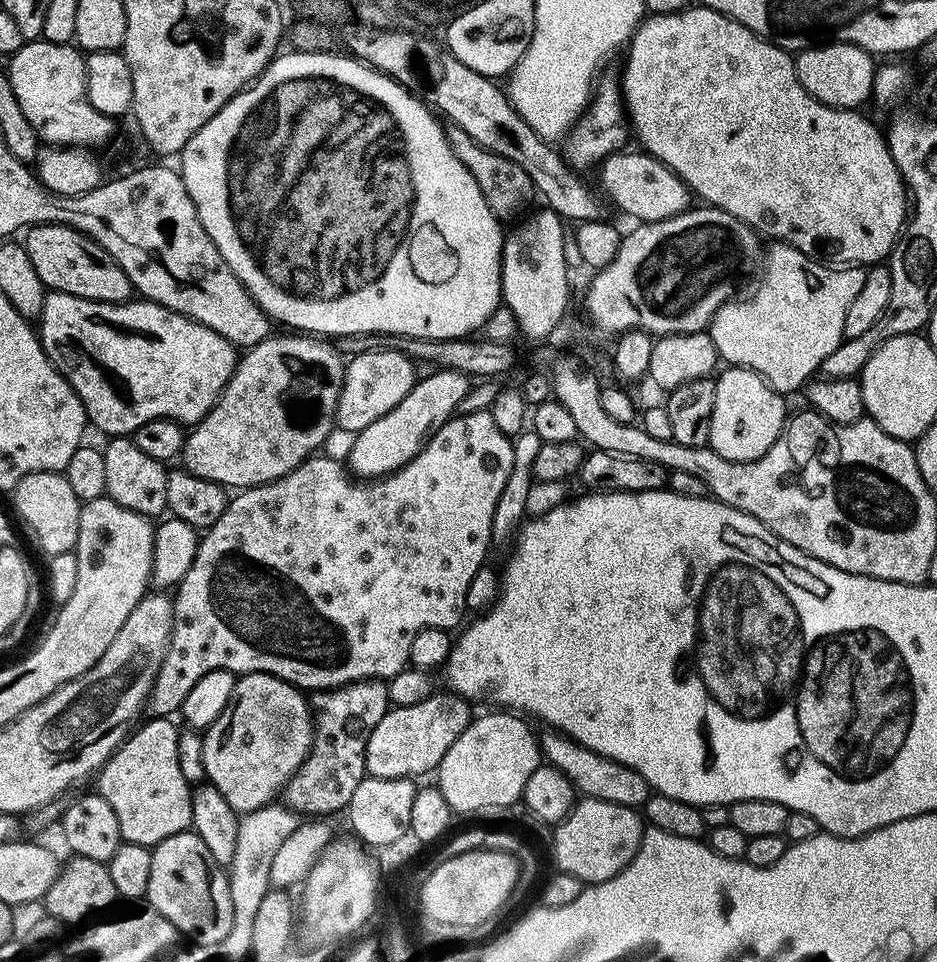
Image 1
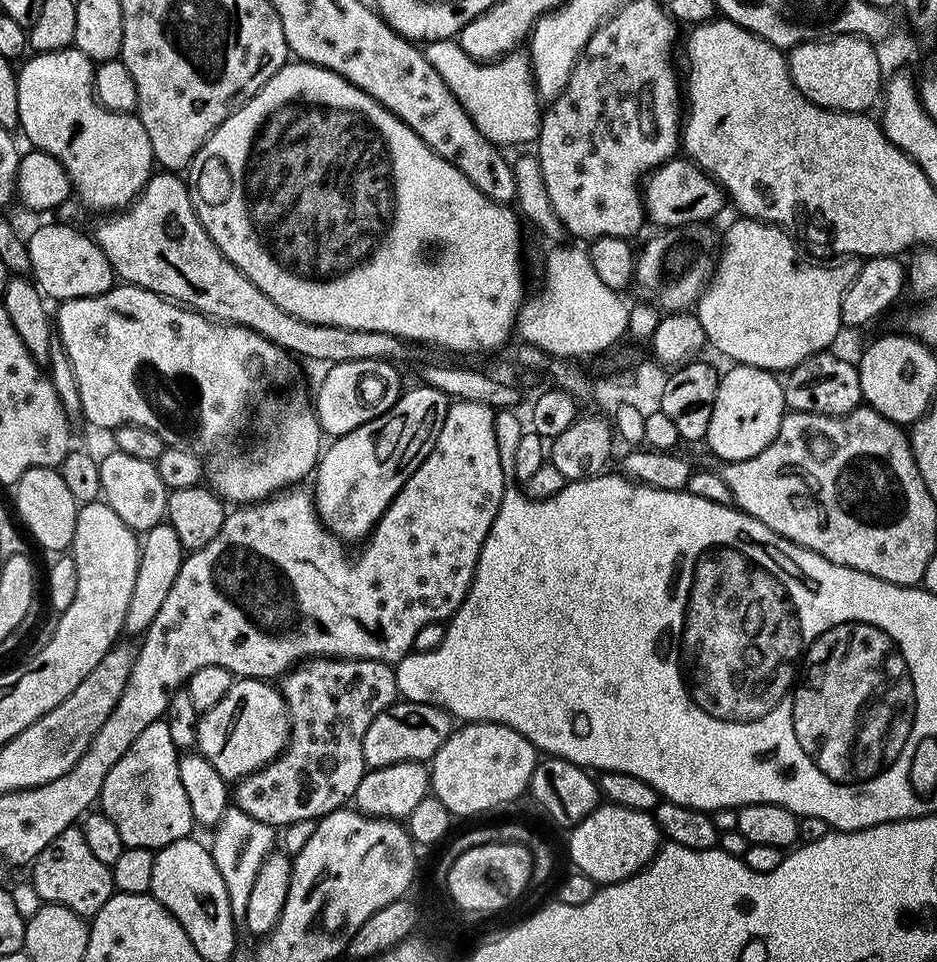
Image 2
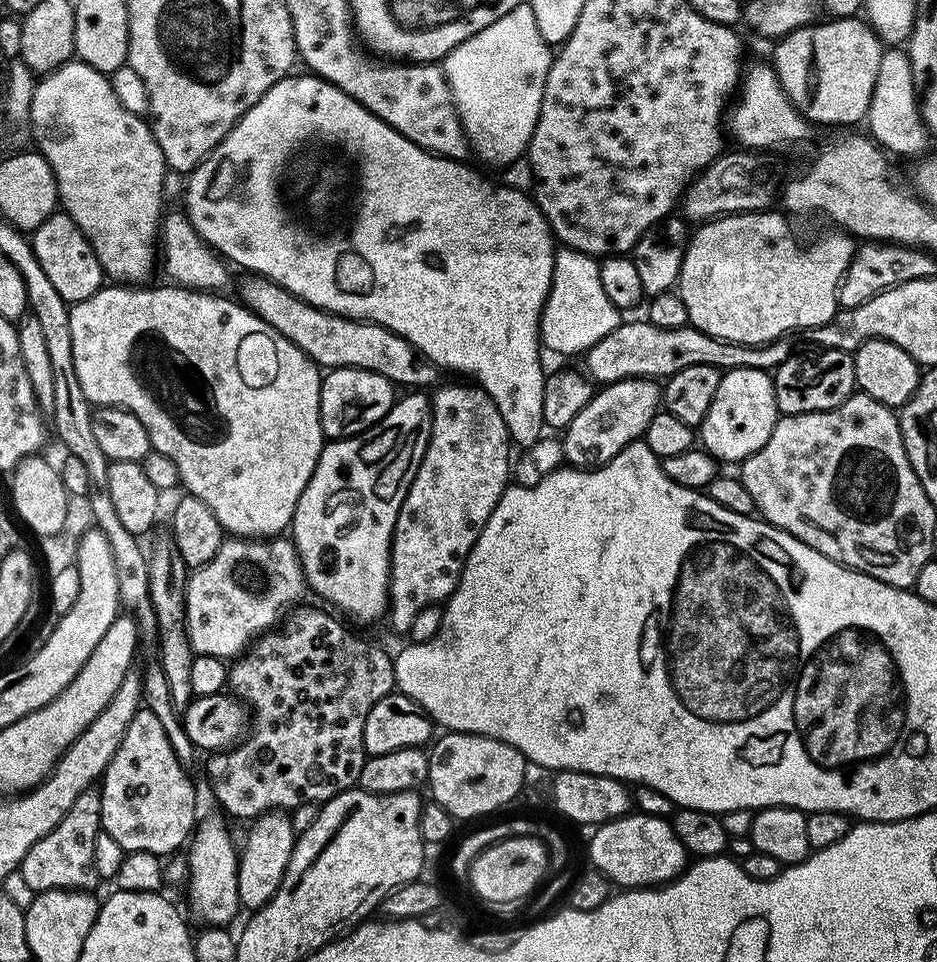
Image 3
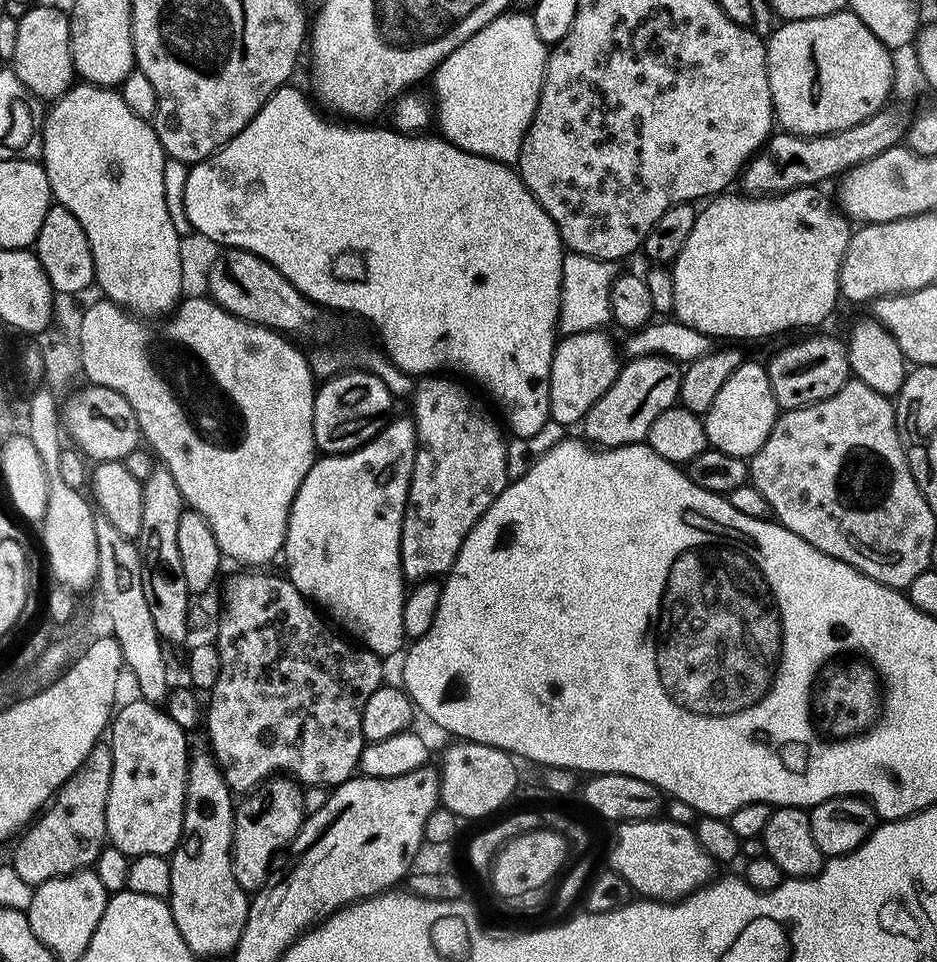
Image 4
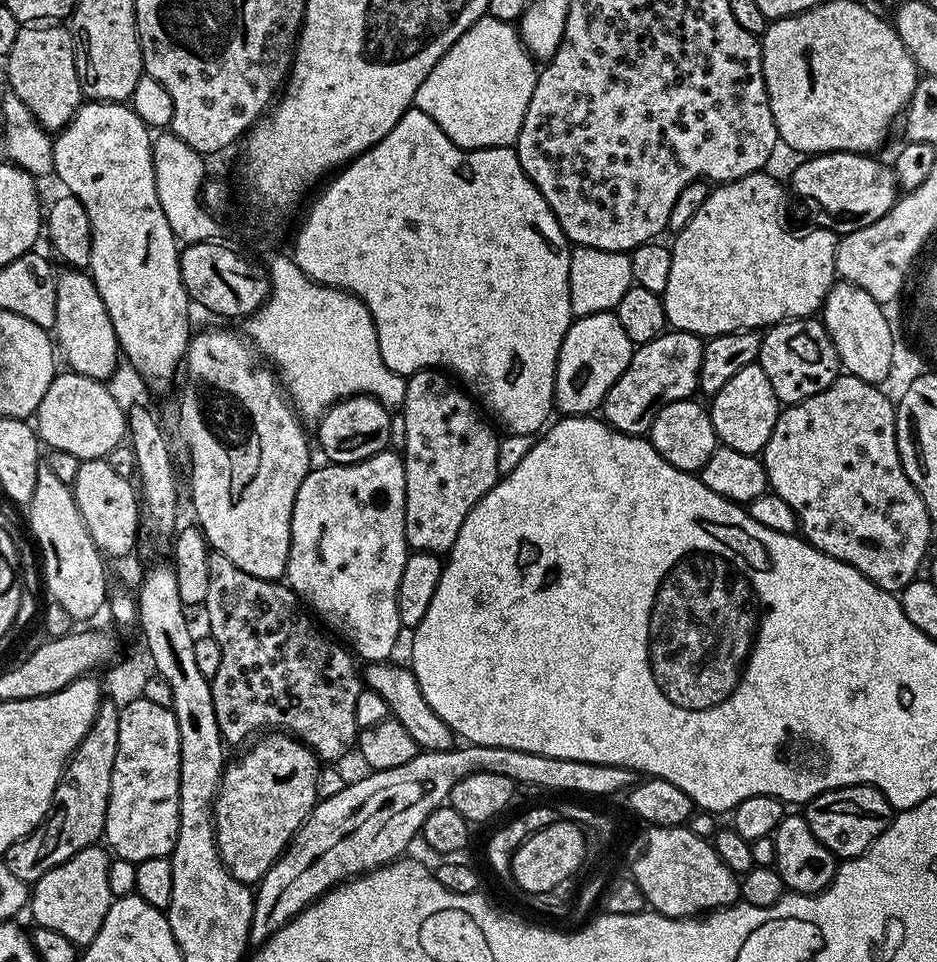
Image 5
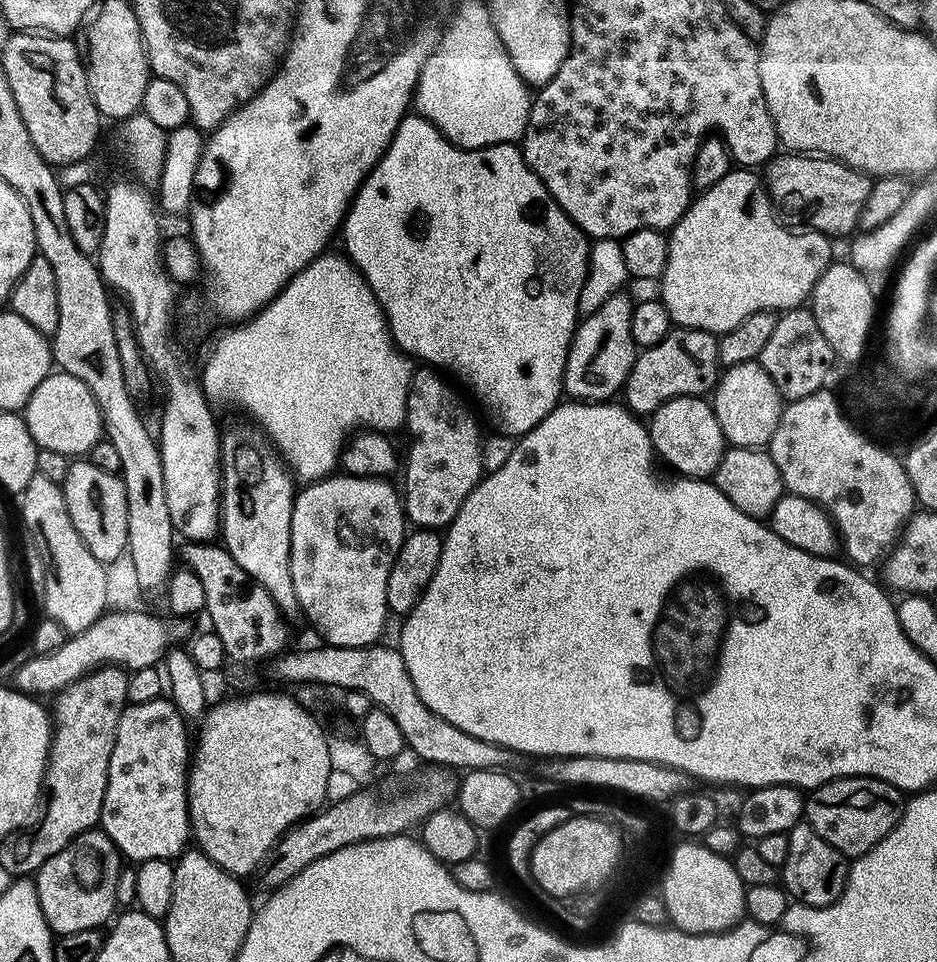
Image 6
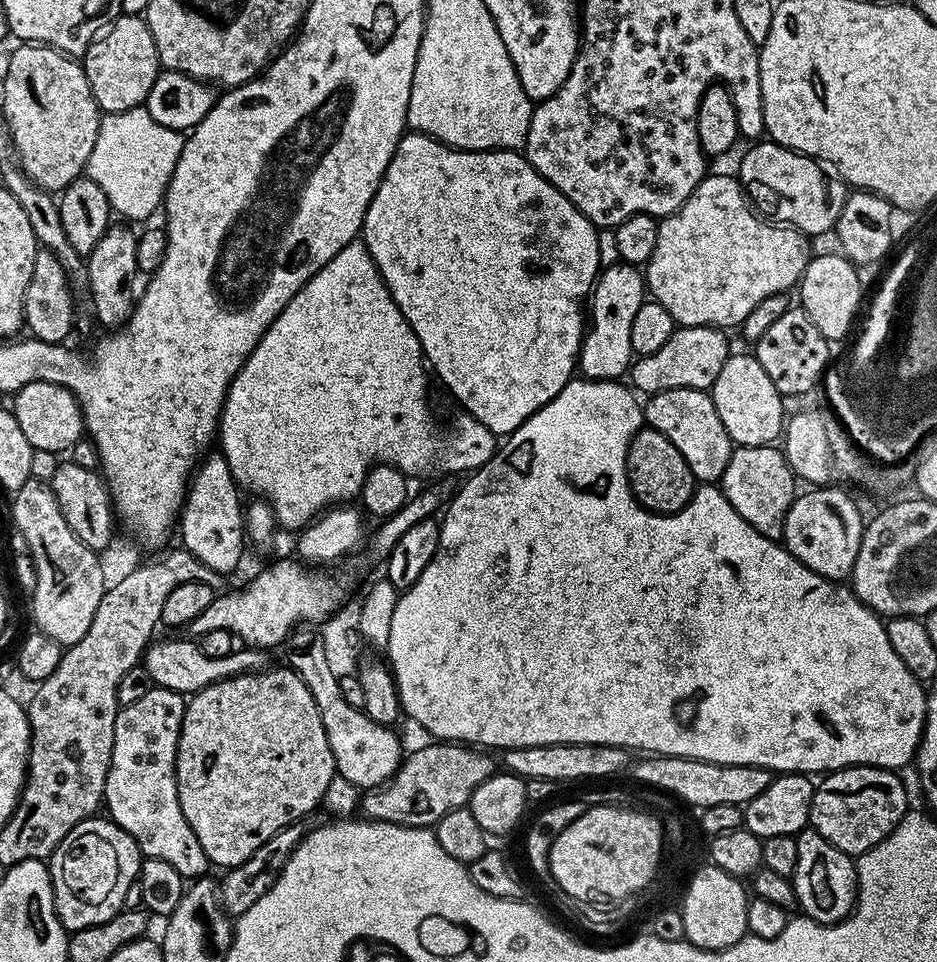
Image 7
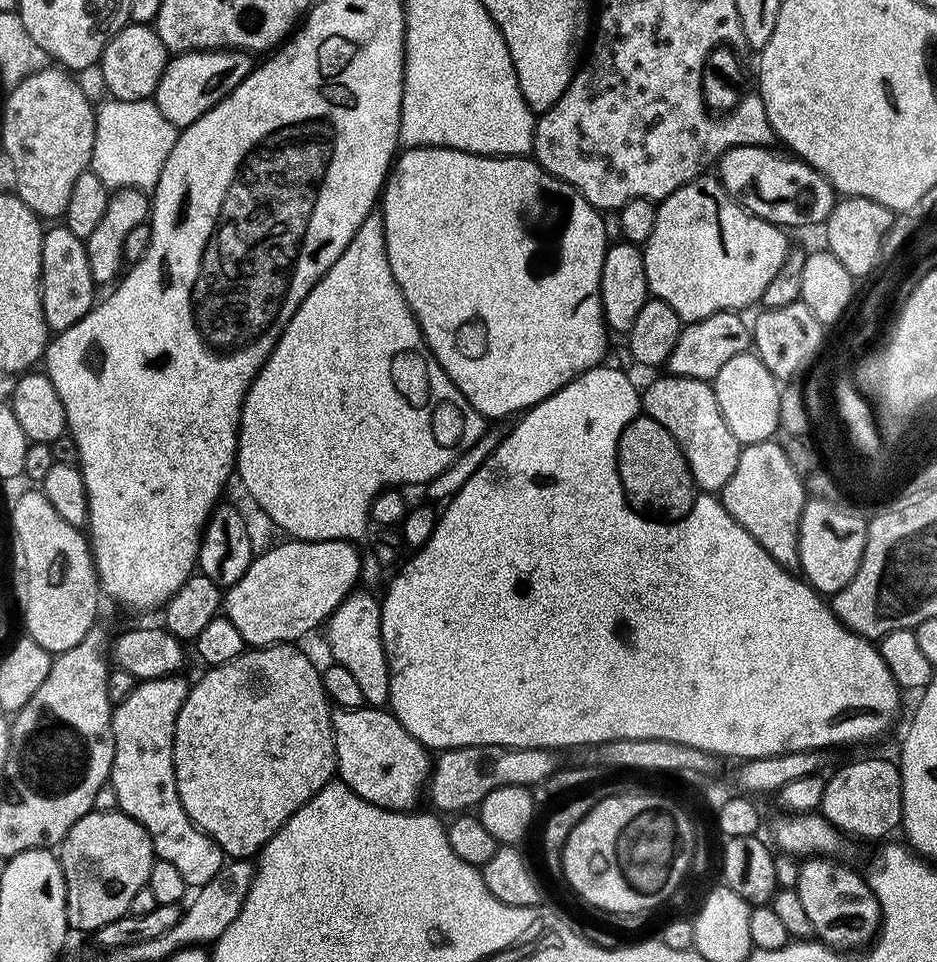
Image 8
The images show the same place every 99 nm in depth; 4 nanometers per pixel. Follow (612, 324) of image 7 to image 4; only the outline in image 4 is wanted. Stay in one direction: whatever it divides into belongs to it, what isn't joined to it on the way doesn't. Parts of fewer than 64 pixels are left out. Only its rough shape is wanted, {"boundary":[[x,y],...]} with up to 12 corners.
{"boundary":[[606,331],[559,341],[550,419],[579,425],[622,367]]}

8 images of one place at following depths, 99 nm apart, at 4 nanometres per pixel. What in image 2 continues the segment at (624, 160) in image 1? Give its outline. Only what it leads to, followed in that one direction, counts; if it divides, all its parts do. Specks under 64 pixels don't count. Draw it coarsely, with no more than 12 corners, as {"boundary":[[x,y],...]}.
{"boundary":[[693,160],[653,168],[643,185],[660,230],[712,222],[724,189]]}

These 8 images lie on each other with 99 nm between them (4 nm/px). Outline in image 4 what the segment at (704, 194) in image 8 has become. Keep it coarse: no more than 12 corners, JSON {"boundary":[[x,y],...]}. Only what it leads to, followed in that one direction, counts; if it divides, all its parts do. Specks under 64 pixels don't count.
{"boundary":[[819,187],[717,194],[670,265],[675,319],[822,323],[854,228]]}

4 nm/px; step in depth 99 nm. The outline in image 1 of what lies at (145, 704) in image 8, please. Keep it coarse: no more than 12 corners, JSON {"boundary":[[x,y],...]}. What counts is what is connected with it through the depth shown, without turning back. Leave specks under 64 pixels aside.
{"boundary":[[148,718],[98,773],[121,841],[191,829],[181,729]]}

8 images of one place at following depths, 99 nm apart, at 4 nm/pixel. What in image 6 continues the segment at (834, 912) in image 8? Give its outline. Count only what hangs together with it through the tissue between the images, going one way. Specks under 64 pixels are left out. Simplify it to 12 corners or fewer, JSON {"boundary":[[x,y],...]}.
{"boundary":[[808,823],[788,833],[789,897],[812,908],[844,892],[846,857]]}

